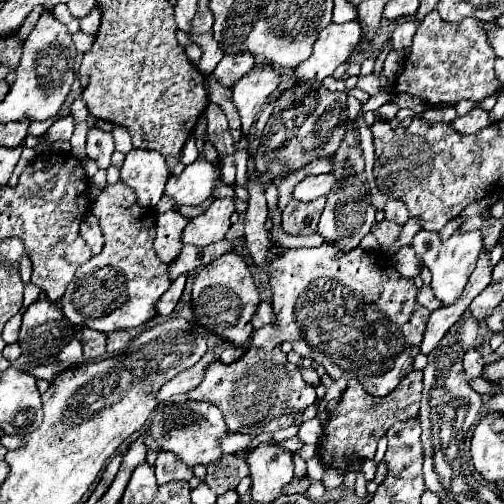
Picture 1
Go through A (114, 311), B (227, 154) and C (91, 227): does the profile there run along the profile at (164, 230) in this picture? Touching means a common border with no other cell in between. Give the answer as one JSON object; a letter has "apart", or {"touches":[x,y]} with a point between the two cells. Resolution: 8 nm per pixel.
{"A":{"touches":[153,245]},"B":"apart","C":"apart"}

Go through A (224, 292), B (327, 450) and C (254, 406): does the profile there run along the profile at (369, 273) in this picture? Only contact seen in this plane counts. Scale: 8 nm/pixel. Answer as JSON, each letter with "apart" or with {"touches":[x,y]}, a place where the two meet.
{"A":{"touches":[250,337]},"B":{"touches":[386,394]},"C":{"touches":[262,348]}}

